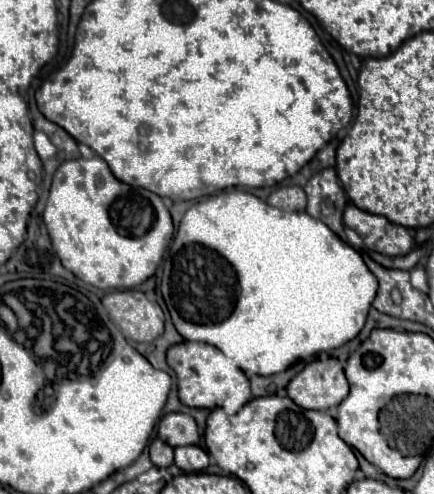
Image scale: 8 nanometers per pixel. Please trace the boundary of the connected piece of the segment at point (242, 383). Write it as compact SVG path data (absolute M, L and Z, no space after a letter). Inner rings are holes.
M180 342L168 348L168 366L178 378L180 402L190 408L224 408L228 414L236 414L250 400L250 382L242 368L230 362L216 346L204 342Z

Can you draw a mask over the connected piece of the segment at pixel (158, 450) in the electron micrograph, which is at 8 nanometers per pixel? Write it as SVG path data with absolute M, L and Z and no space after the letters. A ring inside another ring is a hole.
M156 438L150 444L150 460L154 462L154 466L168 468L174 462L174 450L168 444L164 444L160 438Z

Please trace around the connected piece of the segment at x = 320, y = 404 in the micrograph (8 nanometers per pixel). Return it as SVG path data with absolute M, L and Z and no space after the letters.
M336 358L312 360L288 384L288 396L302 408L328 410L348 396L348 380Z

